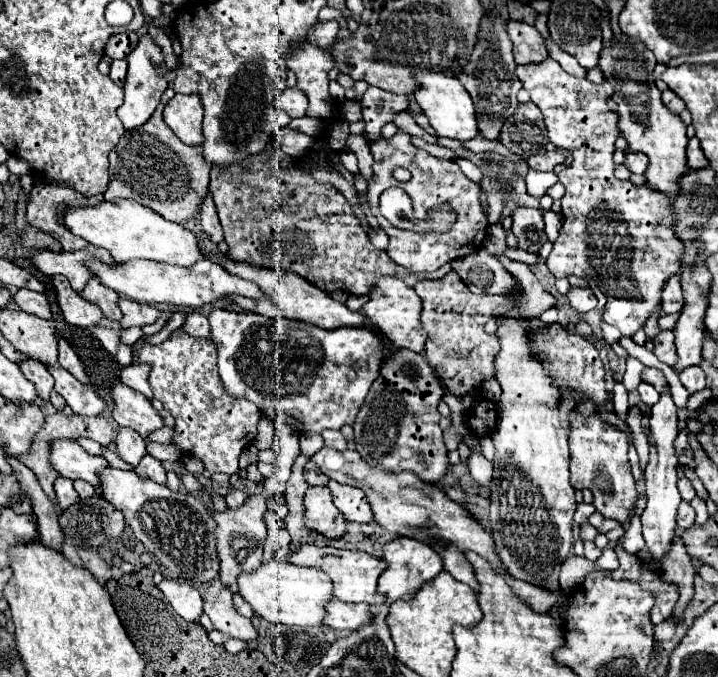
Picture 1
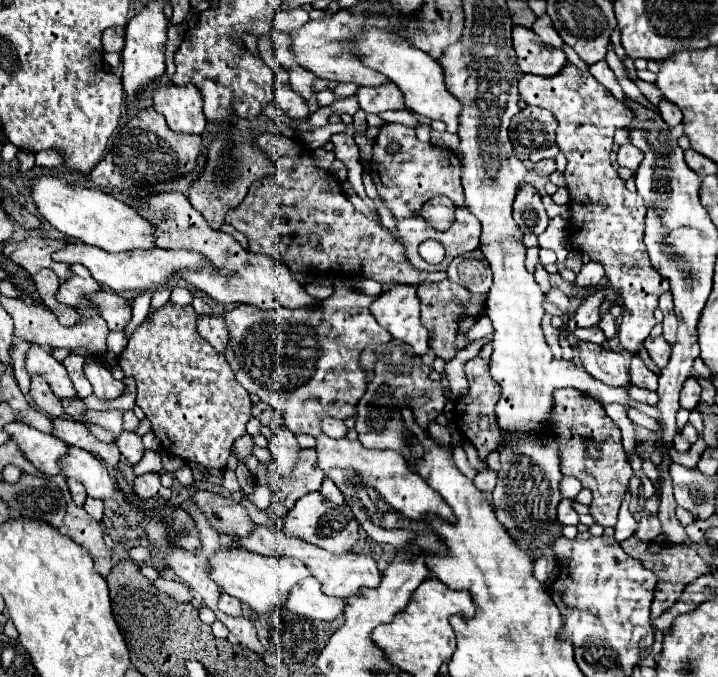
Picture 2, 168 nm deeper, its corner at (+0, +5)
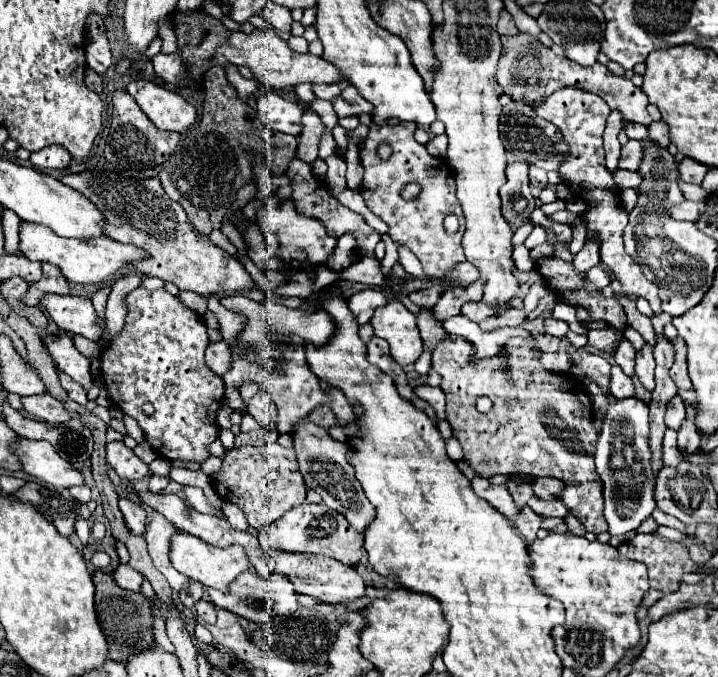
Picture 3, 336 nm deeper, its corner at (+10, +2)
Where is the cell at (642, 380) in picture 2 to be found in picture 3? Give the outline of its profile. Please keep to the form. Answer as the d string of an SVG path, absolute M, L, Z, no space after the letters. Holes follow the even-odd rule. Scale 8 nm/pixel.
M617 365L611 367L609 393L611 393L613 397L617 397L617 399L627 399L627 397L633 397L633 395L635 395L631 377L627 377L627 375L621 371L621 367L617 367Z

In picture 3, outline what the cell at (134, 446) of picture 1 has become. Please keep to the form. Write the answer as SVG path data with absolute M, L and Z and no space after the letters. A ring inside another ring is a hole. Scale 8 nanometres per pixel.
M113 441L107 443L107 465L121 477L127 481L135 481L135 479L143 479L149 473L149 467L143 463L129 447L123 445L123 441Z

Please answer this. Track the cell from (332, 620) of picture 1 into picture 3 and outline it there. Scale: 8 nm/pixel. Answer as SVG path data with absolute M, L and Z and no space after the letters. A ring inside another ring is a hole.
M245 571L229 585L227 593L221 593L217 589L207 589L207 595L209 595L209 601L217 609L231 611L231 613L235 613L239 617L245 617L245 619L257 621L257 623L267 621L273 615L287 615L287 613L291 613L291 611L295 611L299 607L295 587L283 575L273 575L269 579L263 579L259 575L251 575L249 571Z

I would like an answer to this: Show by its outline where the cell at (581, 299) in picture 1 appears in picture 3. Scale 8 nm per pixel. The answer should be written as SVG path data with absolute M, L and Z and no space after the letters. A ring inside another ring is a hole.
M589 239L583 249L575 255L573 265L577 271L587 273L591 267L595 267L599 263L599 247L597 247L597 239Z

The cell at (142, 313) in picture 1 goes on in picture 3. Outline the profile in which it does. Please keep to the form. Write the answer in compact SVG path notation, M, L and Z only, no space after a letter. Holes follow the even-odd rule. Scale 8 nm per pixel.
M43 295L39 305L57 323L59 329L71 335L87 337L91 341L99 341L101 327L91 299L73 295Z

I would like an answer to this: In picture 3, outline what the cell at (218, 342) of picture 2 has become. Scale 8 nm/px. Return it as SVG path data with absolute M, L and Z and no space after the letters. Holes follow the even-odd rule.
M225 341L209 343L209 347L205 351L205 363L219 377L225 375L225 371L229 371L229 367L231 367L231 351L229 351L227 343Z

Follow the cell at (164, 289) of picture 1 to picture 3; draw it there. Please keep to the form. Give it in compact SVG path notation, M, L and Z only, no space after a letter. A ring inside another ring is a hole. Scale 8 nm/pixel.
M19 223L19 251L31 259L31 261L49 261L55 267L61 269L63 277L71 283L109 283L117 275L123 273L123 269L129 267L131 261L147 257L145 251L133 245L123 245L119 241L113 241L105 235L97 239L63 239L49 231L49 227L41 227L37 223Z

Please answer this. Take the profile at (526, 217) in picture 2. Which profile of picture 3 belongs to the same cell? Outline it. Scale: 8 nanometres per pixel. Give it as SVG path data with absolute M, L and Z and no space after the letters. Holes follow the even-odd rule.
M509 163L505 167L505 185L501 187L501 211L505 221L513 227L527 223L527 217L535 209L535 199L529 189L529 165L527 163Z

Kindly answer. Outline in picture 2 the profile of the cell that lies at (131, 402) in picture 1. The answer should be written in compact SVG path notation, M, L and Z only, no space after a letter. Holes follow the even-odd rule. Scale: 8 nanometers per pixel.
M87 358L85 362L85 376L91 382L99 400L115 400L125 394L125 384L121 380L115 380L109 368L101 366L93 358Z

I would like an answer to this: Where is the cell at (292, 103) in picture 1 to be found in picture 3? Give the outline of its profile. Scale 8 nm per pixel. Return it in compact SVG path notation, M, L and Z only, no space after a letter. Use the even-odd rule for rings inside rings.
M265 93L257 101L259 119L273 131L299 135L301 133L301 115L303 107L297 101L287 101L277 93Z

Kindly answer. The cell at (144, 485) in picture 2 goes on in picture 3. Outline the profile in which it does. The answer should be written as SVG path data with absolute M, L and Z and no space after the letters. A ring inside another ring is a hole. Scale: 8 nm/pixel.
M123 497L119 499L119 509L123 513L125 525L133 535L143 535L145 533L145 509L143 505L139 505L135 499Z

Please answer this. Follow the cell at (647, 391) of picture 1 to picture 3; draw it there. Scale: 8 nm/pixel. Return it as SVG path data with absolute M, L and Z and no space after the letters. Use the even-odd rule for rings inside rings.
M623 399L613 405L605 403L603 431L597 439L595 449L595 467L603 481L603 499L605 499L605 519L611 535L625 535L637 529L655 509L653 499L653 469L651 469L651 447L649 447L649 407L635 399Z

